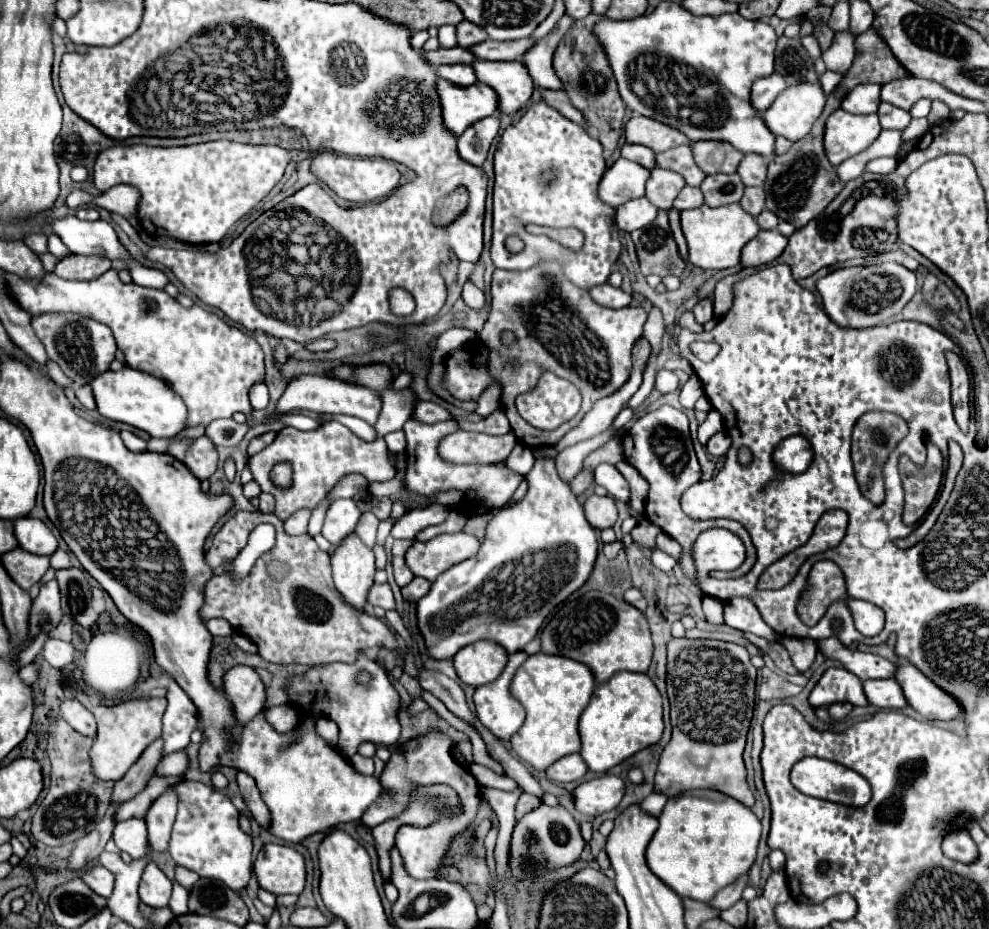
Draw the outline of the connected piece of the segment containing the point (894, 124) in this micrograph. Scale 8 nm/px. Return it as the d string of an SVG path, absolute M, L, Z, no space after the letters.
M882 103L878 109L878 117L880 117L880 125L882 129L896 129L896 131L904 131L910 123L910 113L904 109L896 109L888 103Z

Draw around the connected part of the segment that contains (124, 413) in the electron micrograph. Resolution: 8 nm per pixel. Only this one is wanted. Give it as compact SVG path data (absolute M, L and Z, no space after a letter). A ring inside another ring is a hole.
M124 367L120 371L106 371L100 373L100 377L94 377L90 383L96 399L98 413L112 421L122 421L132 427L138 427L150 437L160 439L172 439L174 435L182 433L186 429L186 405L182 399L160 379L146 375L138 369Z

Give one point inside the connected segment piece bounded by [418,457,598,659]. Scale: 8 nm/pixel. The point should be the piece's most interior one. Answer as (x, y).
(534, 556)

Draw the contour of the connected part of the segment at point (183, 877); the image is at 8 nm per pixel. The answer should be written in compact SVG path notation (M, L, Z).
M178 867L178 869L176 869L176 881L178 881L186 891L190 891L190 889L192 889L192 885L194 885L198 879L200 879L200 877L198 877L196 873L188 871L188 869L182 869L182 867Z

